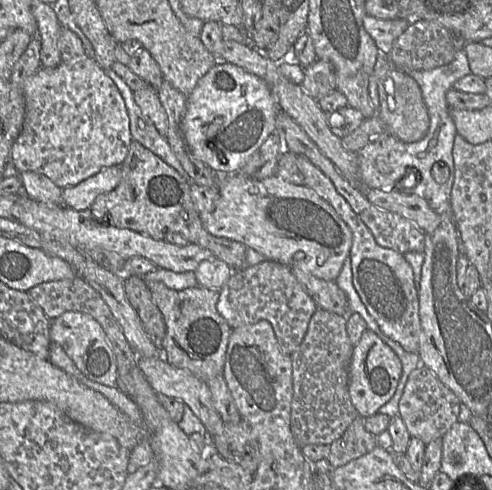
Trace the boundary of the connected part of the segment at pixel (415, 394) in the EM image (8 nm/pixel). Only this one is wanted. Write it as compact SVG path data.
M420 361L420 366L414 369L407 379L399 401L399 416L410 436L420 439L427 445L435 439L442 438L458 421L460 405L459 398Z

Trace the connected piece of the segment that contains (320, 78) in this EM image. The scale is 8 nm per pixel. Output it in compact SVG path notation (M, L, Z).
M317 59L312 65L303 67L303 90L314 99L320 99L337 89L334 68L331 63Z

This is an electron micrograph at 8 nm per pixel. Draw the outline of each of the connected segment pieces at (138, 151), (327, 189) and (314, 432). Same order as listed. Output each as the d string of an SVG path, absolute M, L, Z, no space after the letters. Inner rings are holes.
M134 140L120 168L122 177L118 186L111 192L98 195L88 209L96 222L129 229L154 240L164 240L168 233L177 232L190 244L209 250L214 258L228 264L233 271L245 267L246 247L207 232L194 206L189 182L174 168Z
M297 155L297 166L304 177L305 186L327 201L351 229L352 245L348 258L351 264L352 282L381 333L399 343L405 351L418 352L421 324L417 287L411 266L401 253L382 247L375 241L368 227L319 168L302 155Z
M318 309L309 321L303 341L290 356L293 385L290 428L300 449L306 445L330 445L339 439L349 425L359 416L351 402L348 391L349 366L354 345L348 337L346 325L347 318L345 315Z

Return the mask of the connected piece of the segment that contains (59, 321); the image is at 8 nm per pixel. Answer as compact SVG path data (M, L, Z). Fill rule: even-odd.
M67 311L51 321L50 338L65 351L87 379L116 387L116 358L100 324L93 317L83 312Z

